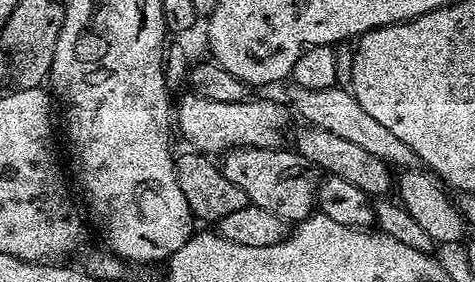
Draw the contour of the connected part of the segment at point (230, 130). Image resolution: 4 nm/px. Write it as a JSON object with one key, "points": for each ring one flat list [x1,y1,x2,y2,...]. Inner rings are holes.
{"points":[[186,91,186,94,176,101,176,129,177,132,178,129,182,132,182,137,190,144,187,146,191,150,207,155,221,155,239,147,272,149,283,144,282,132,285,131,291,117,287,106,282,105,277,105,274,101,253,99,240,103,216,103,216,99,208,99,199,93]]}

